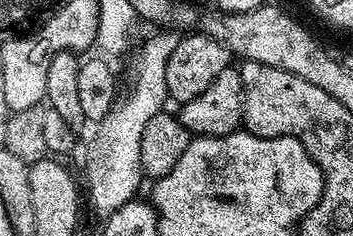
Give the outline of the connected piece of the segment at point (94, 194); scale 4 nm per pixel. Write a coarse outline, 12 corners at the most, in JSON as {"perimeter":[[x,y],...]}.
{"perimeter":[[155,31],[132,89],[87,153],[95,213],[136,200],[145,181],[141,135],[164,112],[167,57],[180,34]]}

